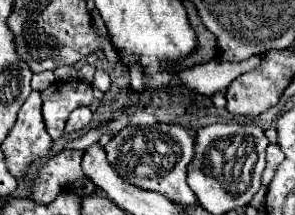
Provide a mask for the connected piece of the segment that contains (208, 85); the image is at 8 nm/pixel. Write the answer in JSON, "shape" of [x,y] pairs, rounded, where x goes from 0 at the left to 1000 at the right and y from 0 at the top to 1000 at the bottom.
{"shape":[[[878,256],[851,265],[824,293],[776,293],[749,265],[729,265],[722,284],[654,312],[654,321],[627,321],[614,340],[614,367],[627,395],[641,395],[641,414],[715,451],[729,423],[756,423],[769,414],[769,395],[803,367],[817,340],[851,330],[864,302],[878,293]]]}

